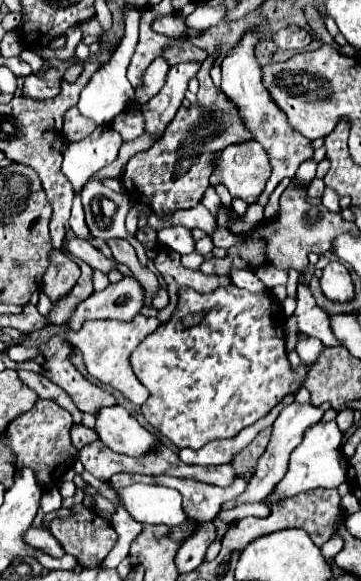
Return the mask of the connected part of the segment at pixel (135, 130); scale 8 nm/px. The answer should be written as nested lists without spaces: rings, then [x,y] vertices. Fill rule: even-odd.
[[[121,113],[113,123],[111,127],[115,131],[121,133],[121,137],[139,137],[143,133],[143,121],[141,121],[141,115],[135,115],[135,113]]]

